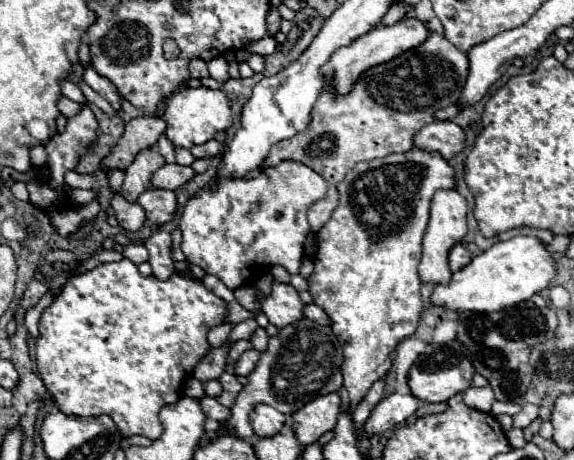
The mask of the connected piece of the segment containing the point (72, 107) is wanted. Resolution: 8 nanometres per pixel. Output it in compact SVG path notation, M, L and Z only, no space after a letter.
M61 96L61 98L57 100L57 108L59 108L59 112L61 112L65 118L71 118L71 116L75 116L75 114L81 110L81 104L77 104L77 102Z

